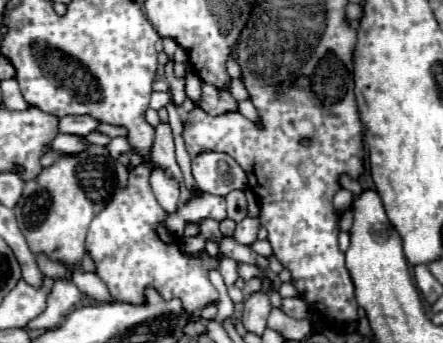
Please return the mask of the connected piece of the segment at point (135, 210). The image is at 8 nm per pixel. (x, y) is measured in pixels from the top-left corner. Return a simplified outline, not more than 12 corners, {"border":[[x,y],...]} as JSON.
{"border":[[149,177],[93,219],[85,249],[117,301],[153,287],[187,313],[219,299],[223,255],[183,251]]}

